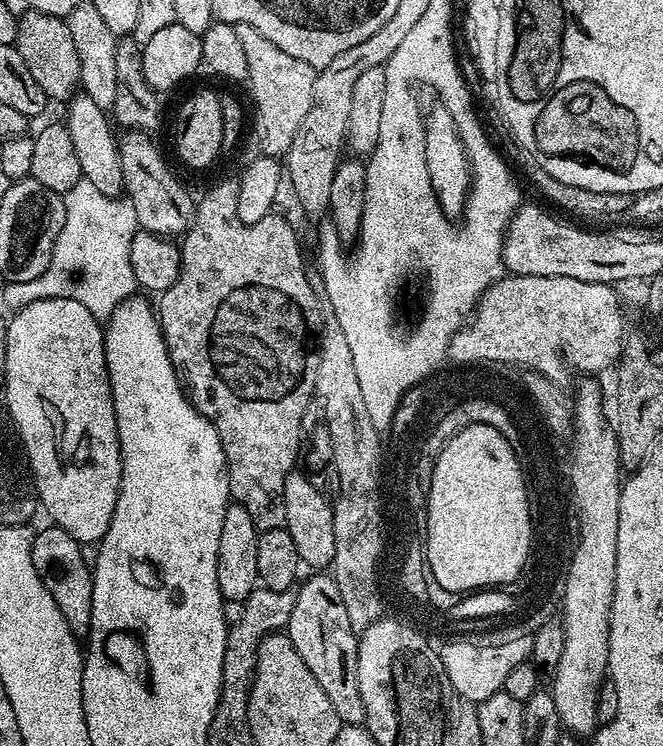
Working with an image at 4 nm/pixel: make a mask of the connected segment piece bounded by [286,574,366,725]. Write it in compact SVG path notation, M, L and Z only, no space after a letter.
M312 574L302 584L296 588L296 601L286 634L290 642L294 642L294 650L298 650L310 674L314 674L318 686L322 686L326 698L330 698L341 725L363 725L366 706L362 706L362 694L358 694L358 633L350 626L342 593L328 574Z

